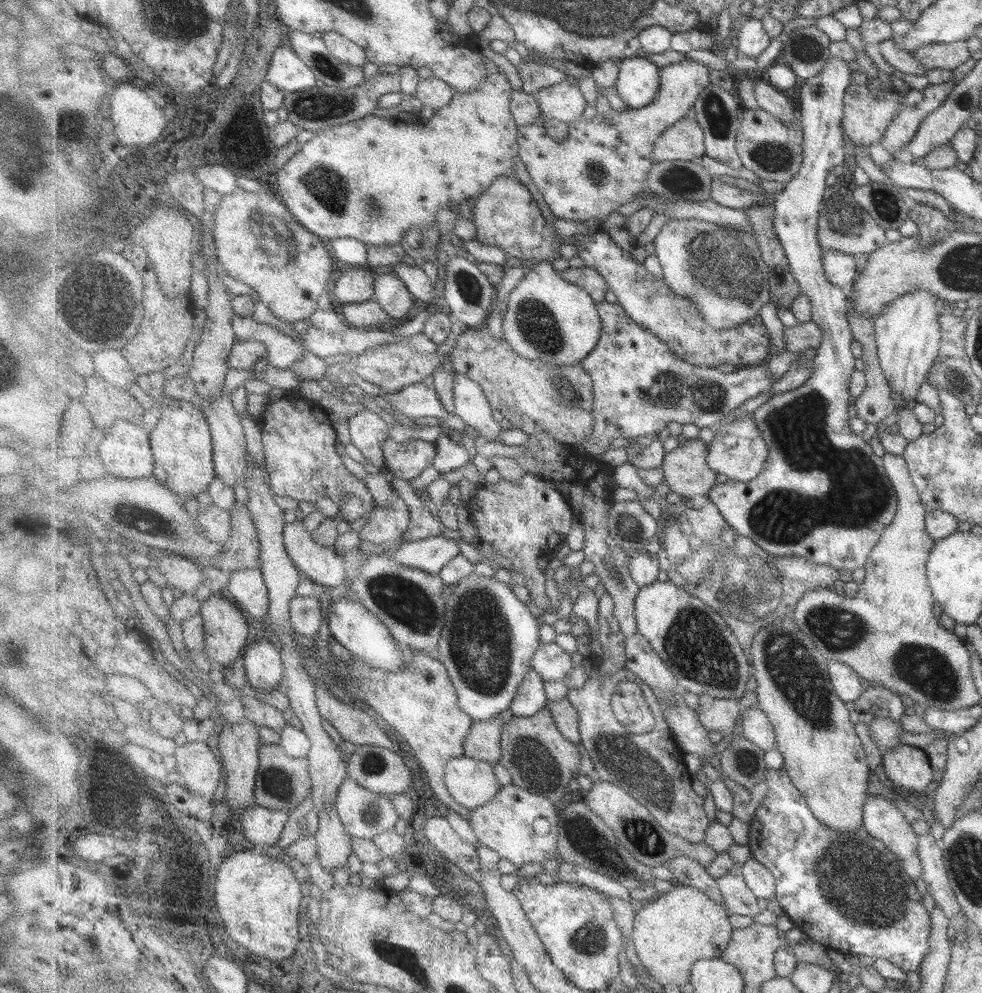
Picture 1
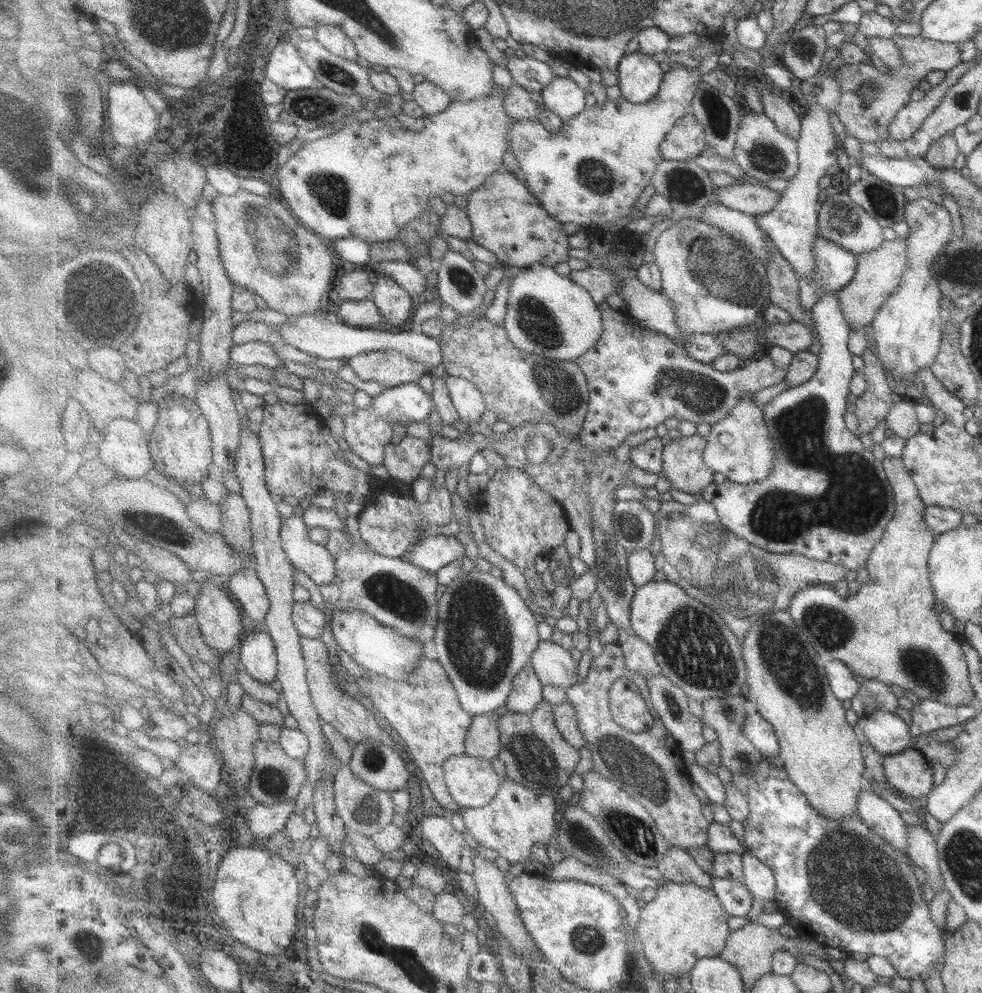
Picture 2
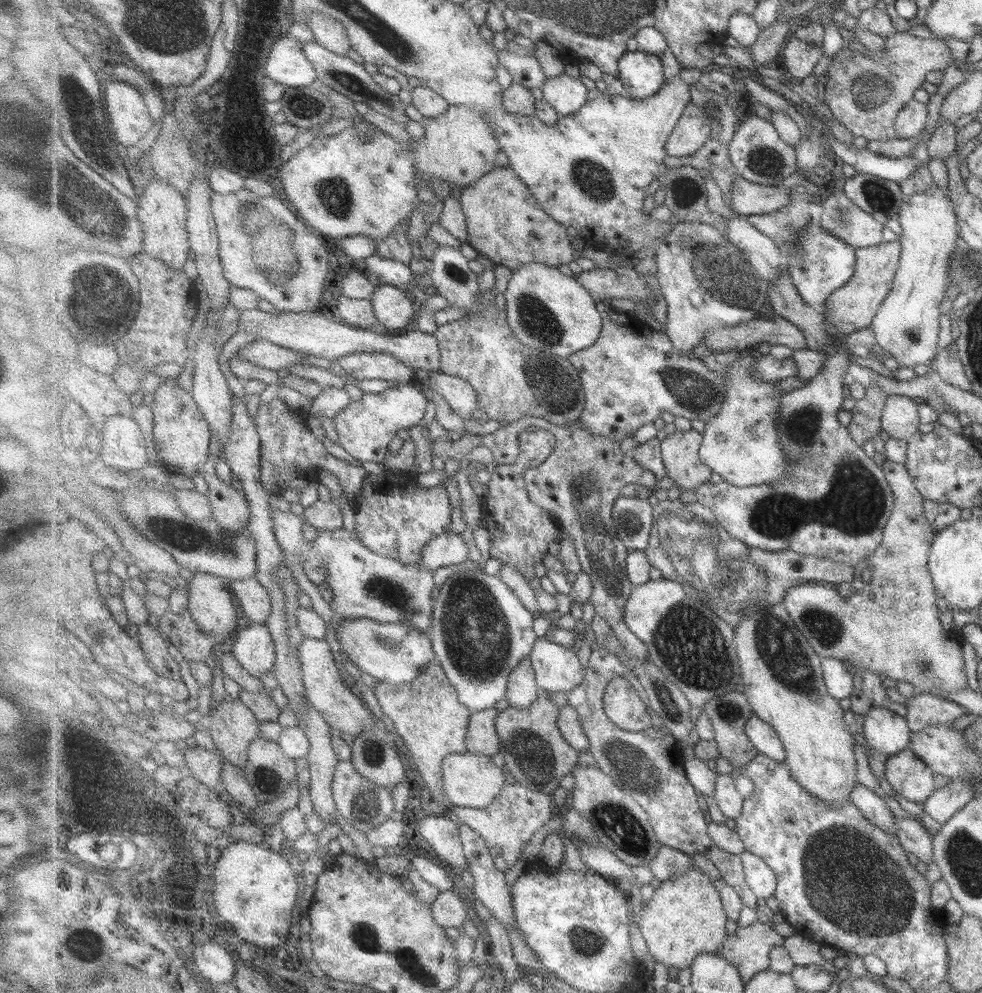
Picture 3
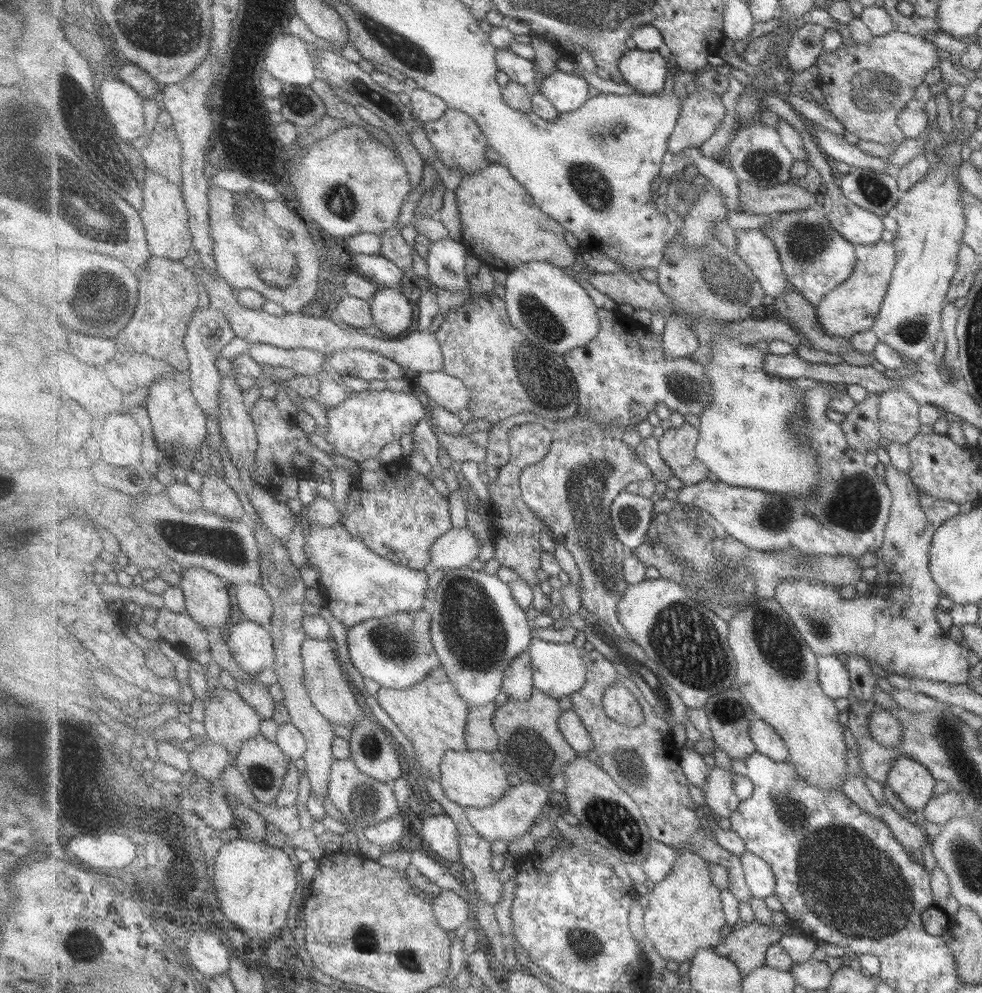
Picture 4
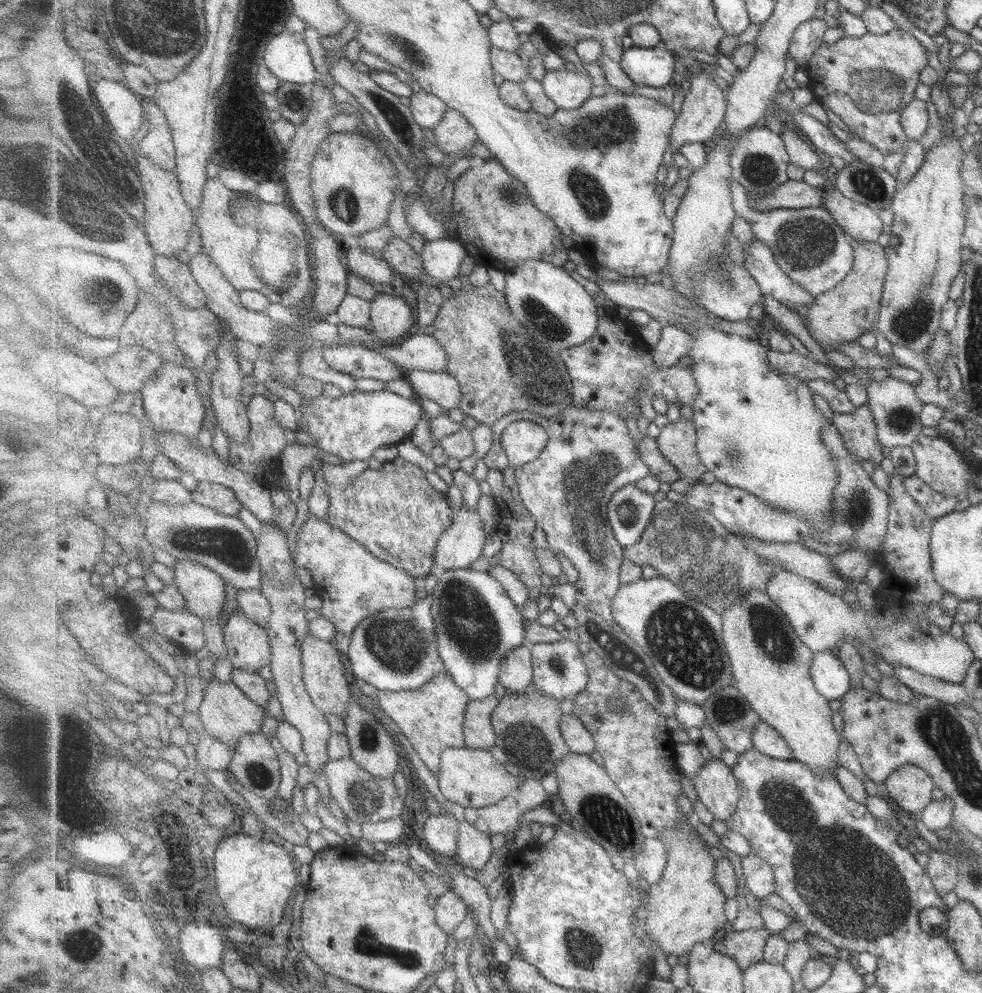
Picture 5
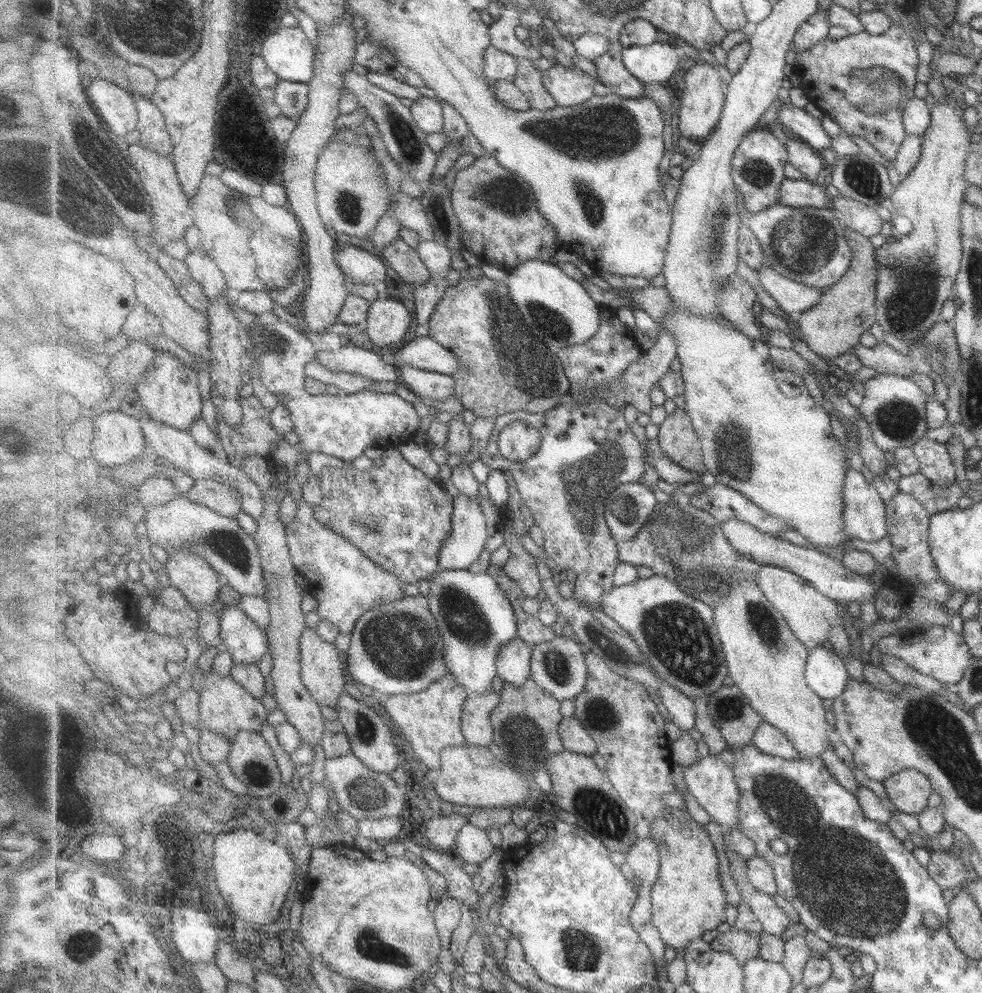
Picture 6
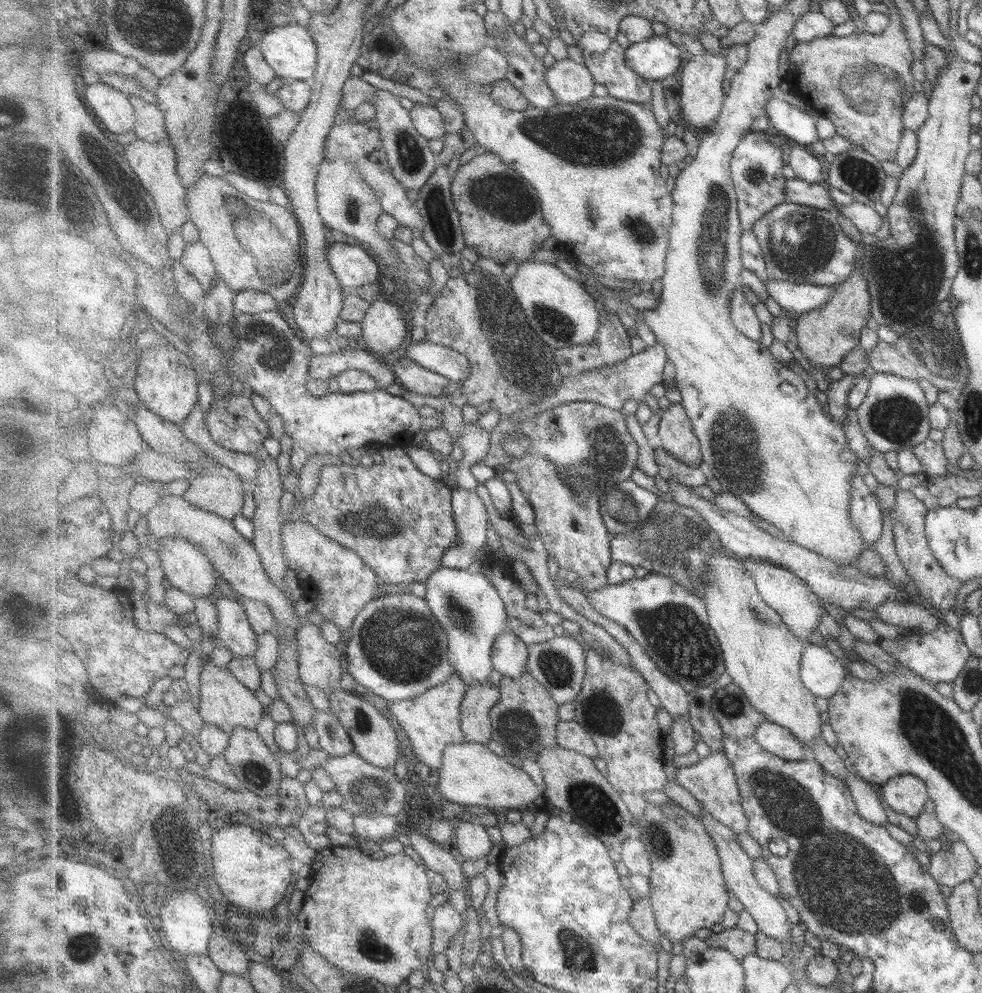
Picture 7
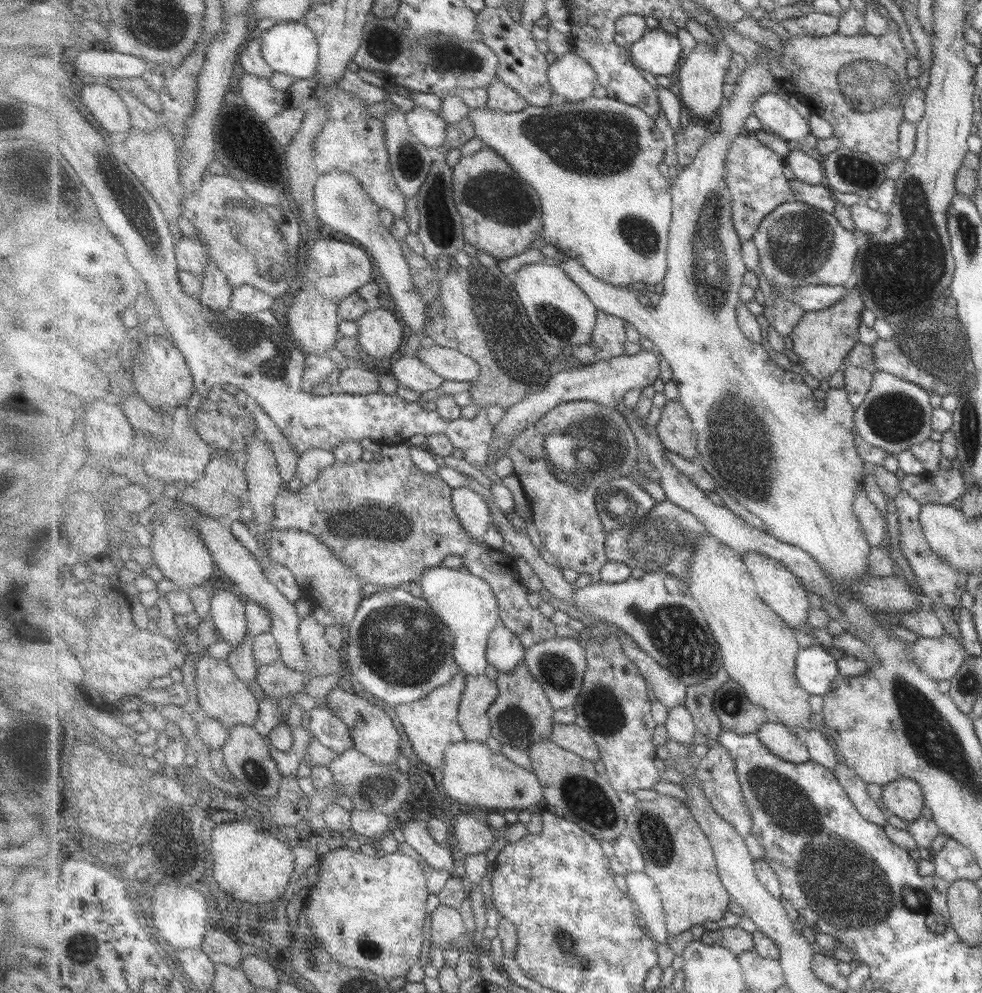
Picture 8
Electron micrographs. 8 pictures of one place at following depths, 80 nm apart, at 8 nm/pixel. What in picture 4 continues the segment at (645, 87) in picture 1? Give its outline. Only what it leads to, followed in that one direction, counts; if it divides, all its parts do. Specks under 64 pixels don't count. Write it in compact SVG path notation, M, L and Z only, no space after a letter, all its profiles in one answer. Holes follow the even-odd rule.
M643 49L628 50L619 68L624 82L644 95L654 96L665 89L665 80L671 77L667 51L647 52Z

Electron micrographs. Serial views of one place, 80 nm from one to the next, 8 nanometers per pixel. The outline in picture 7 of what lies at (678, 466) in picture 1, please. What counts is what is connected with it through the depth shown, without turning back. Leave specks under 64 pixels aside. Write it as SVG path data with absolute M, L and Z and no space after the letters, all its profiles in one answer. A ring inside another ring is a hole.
M672 404L663 411L658 435L661 447L675 459L691 467L704 467L702 445L682 404Z

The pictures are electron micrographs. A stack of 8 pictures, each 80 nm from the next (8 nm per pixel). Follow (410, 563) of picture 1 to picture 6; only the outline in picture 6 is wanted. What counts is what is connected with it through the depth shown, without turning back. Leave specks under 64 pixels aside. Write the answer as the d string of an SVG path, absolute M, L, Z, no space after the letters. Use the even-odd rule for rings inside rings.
M460 493L454 499L452 529L439 551L438 566L444 570L473 569L489 536L479 497L471 498Z

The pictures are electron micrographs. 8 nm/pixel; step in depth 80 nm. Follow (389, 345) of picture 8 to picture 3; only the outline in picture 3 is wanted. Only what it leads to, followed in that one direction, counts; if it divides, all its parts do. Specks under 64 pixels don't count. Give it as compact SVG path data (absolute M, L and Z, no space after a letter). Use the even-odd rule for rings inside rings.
M380 283L372 294L375 316L385 330L401 330L415 316L415 304L408 291Z

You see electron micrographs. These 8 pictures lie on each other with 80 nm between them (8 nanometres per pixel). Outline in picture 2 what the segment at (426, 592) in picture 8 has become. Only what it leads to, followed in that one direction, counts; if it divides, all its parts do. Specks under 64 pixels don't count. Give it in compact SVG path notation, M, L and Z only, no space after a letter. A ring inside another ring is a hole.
M474 569L458 576L445 586L445 592L439 599L438 631L434 638L436 660L439 661L454 684L462 707L473 717L496 712L506 706L514 690L516 676L532 662L532 656L542 641L539 632L541 617L533 613L528 602L503 578L490 573L481 573Z

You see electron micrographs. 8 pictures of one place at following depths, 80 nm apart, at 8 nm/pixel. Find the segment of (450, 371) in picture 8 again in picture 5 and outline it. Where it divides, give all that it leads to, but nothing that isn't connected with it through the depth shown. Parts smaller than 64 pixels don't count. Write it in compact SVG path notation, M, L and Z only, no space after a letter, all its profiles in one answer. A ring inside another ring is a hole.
M421 332L398 346L379 346L378 352L405 371L447 372L449 366L445 348L432 335Z

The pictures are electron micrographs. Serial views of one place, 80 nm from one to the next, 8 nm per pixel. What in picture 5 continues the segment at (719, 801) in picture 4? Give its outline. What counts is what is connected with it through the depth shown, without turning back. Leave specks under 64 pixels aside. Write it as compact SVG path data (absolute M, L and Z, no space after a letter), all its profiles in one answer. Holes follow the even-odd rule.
M712 758L692 781L698 800L715 820L727 824L737 812L741 800L741 792L738 790L740 784L733 768Z

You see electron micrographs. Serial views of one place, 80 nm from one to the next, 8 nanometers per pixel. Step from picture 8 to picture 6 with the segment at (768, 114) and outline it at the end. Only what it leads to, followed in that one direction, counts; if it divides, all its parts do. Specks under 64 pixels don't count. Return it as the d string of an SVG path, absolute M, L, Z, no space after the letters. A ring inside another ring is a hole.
M790 103L779 105L776 124L788 128L798 135L799 140L806 142L818 152L832 146L832 138L825 132L825 128L821 127L821 120Z

